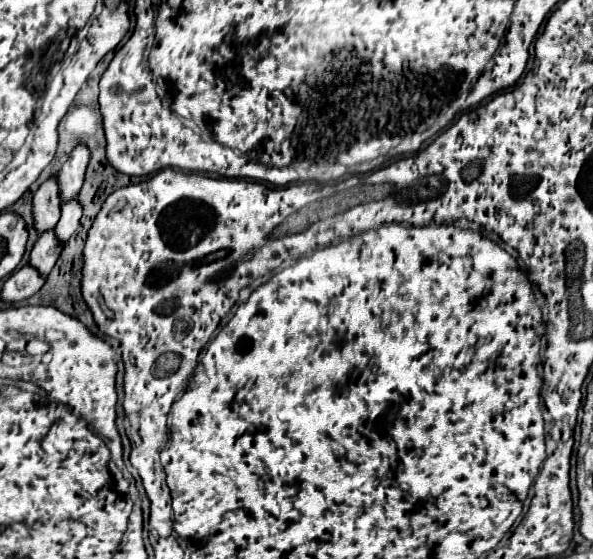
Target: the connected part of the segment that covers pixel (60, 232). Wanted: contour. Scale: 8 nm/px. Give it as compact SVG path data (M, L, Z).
M77 199L71 201L69 205L63 205L63 209L61 209L61 219L59 219L57 227L55 227L55 237L59 239L61 245L65 245L65 243L69 241L69 237L77 231L81 213L83 213L83 211L81 211L81 205L79 205Z

